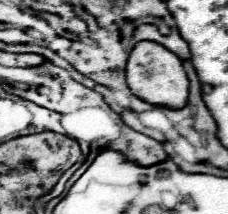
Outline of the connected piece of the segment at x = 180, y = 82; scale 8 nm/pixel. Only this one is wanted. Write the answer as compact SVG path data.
M138 42L134 46L126 66L126 82L134 96L152 106L180 110L188 104L188 76L180 58L156 42Z

